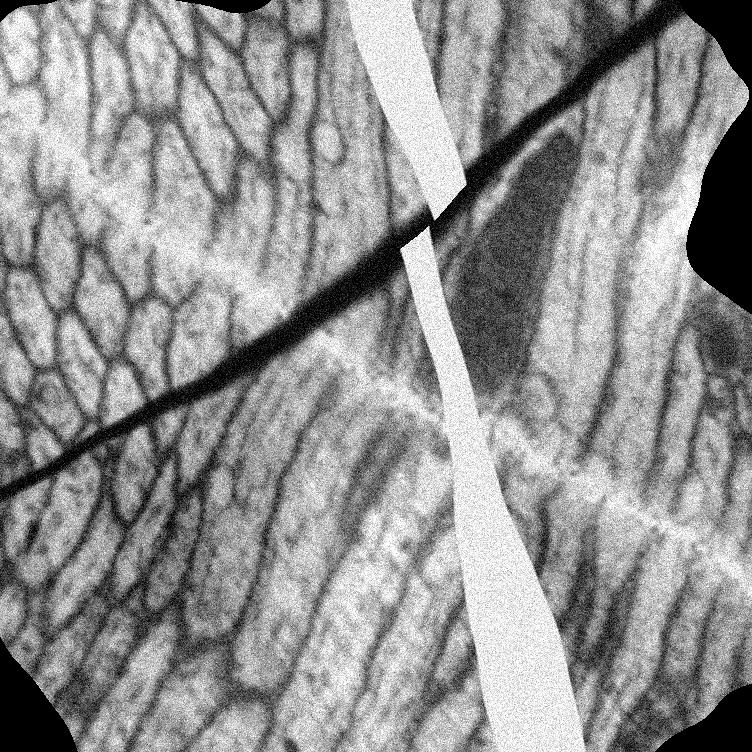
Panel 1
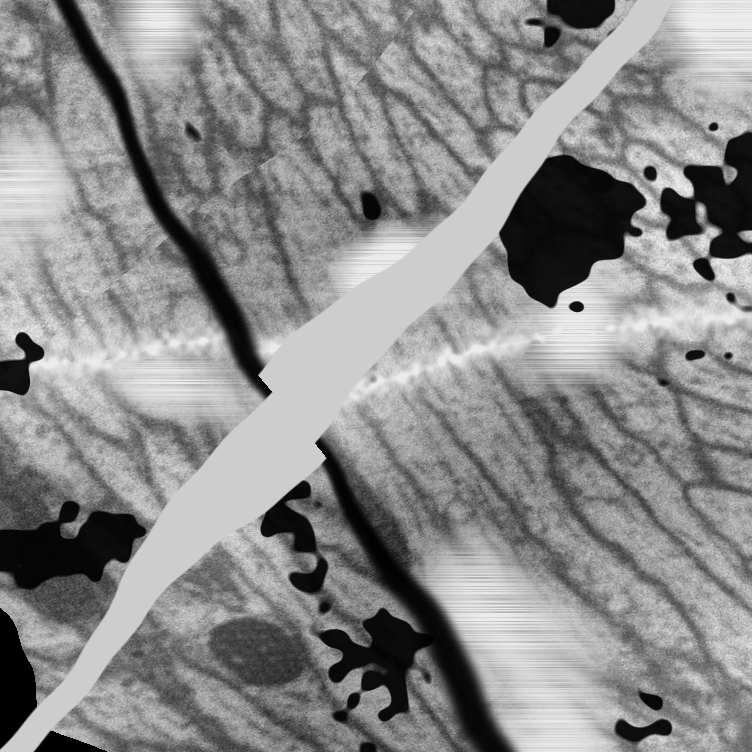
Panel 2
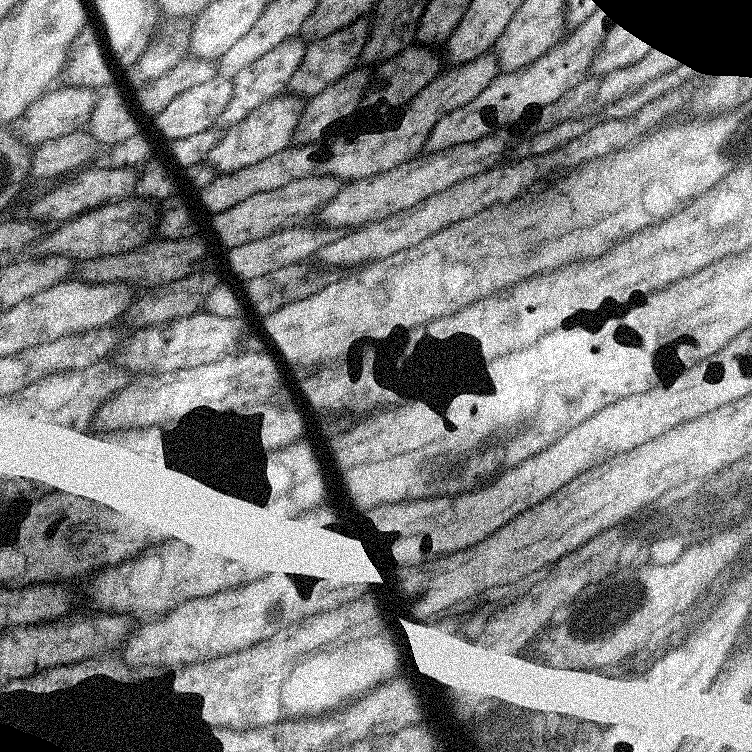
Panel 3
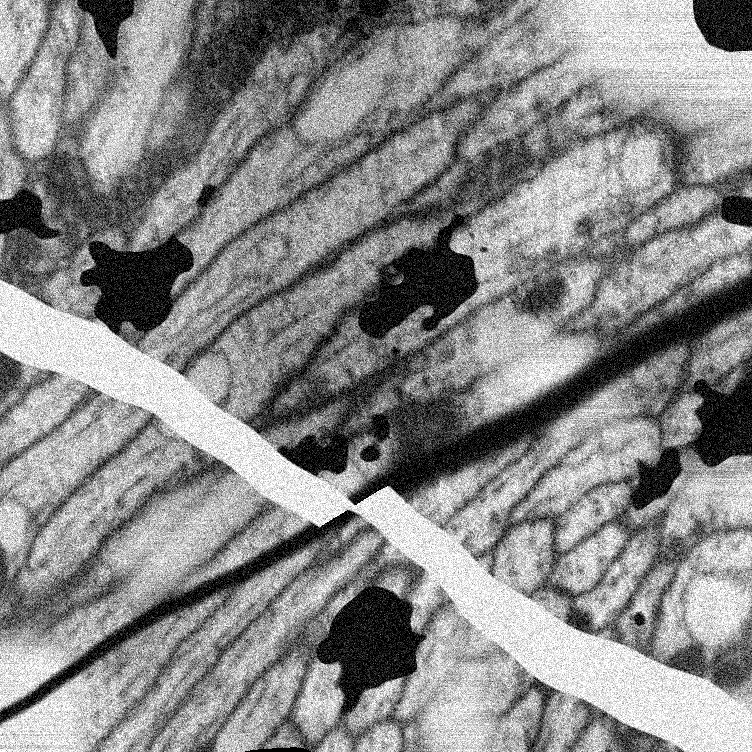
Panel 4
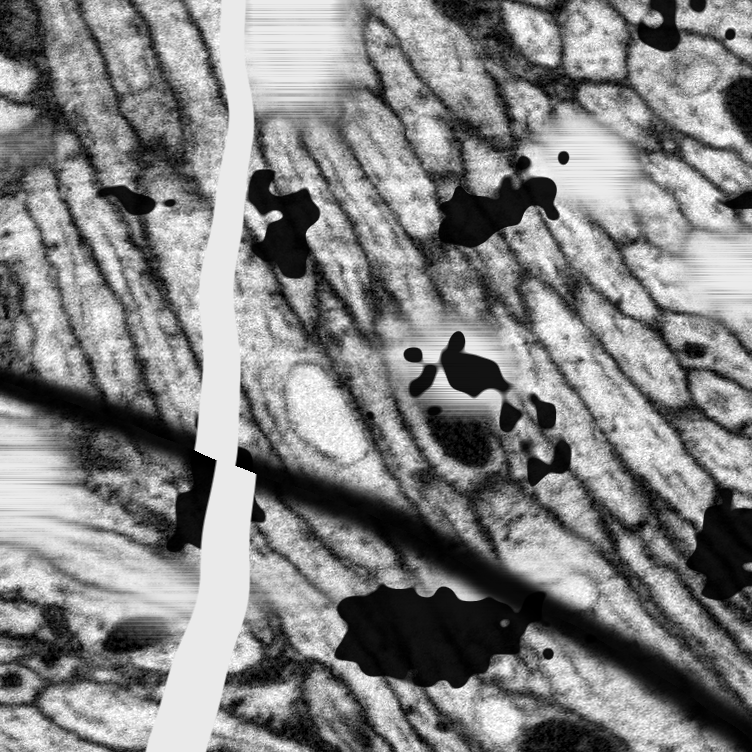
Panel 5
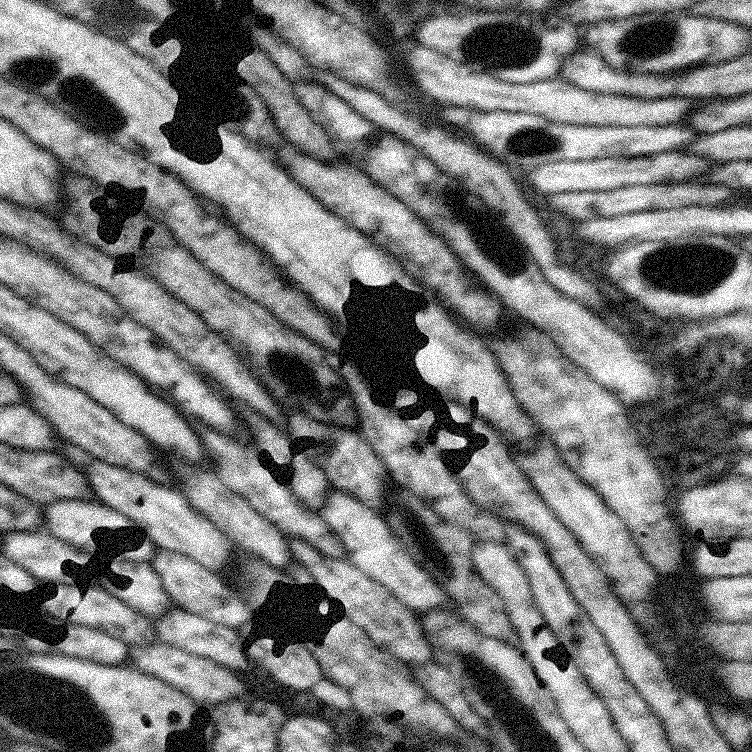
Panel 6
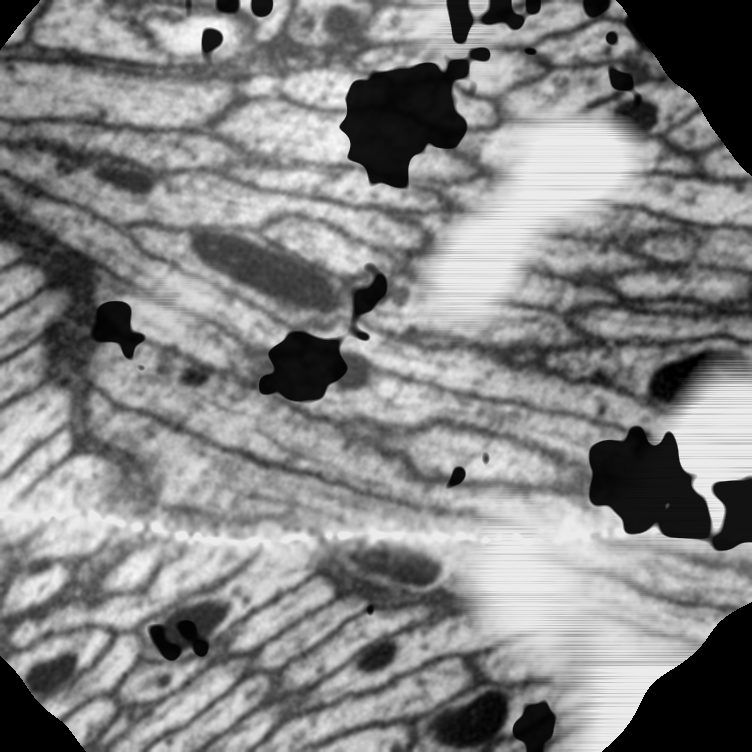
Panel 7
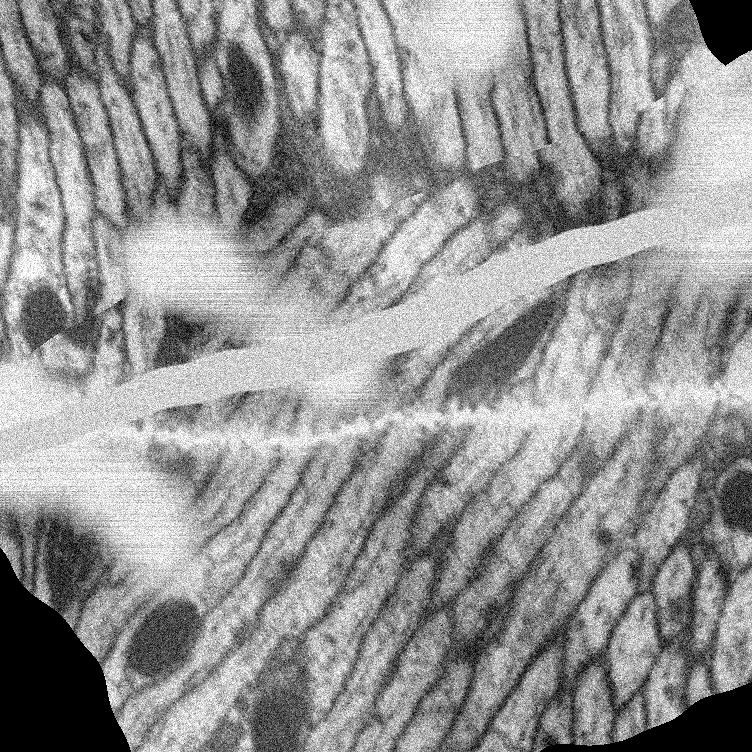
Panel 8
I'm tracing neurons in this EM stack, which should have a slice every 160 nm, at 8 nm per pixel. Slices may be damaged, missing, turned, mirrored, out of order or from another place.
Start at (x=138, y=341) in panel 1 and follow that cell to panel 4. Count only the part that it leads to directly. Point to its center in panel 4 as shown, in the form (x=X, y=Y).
(x=436, y=652)

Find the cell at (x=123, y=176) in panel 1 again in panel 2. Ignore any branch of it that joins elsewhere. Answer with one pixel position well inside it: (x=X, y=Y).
(x=744, y=352)

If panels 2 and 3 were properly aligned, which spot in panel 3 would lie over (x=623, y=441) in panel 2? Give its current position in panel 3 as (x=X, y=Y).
(x=491, y=152)

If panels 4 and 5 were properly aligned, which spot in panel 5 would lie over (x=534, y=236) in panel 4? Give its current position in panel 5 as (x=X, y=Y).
(x=244, y=263)

